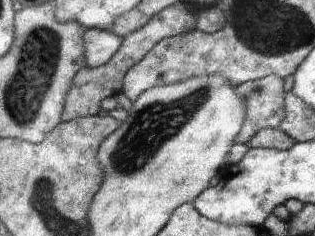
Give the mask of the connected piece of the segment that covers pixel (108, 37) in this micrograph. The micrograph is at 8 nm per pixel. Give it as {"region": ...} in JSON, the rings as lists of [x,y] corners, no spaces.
{"region":[[[88,30],[85,38],[87,65],[96,68],[108,64],[122,47],[125,38],[116,36],[113,30]]]}

